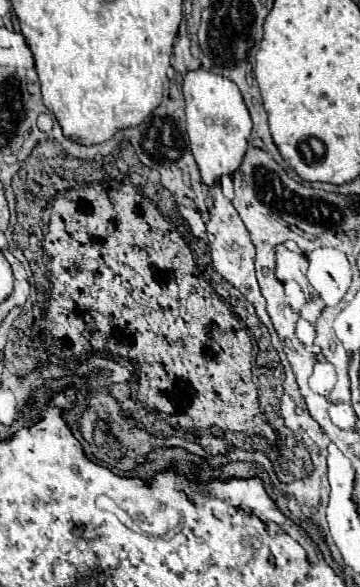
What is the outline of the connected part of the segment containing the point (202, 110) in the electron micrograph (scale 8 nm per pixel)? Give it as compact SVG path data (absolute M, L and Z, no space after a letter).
M205 69L189 71L185 75L183 95L187 103L189 149L197 161L201 183L213 187L223 175L233 175L241 167L241 161L247 153L247 139L251 135L251 117L237 85Z

